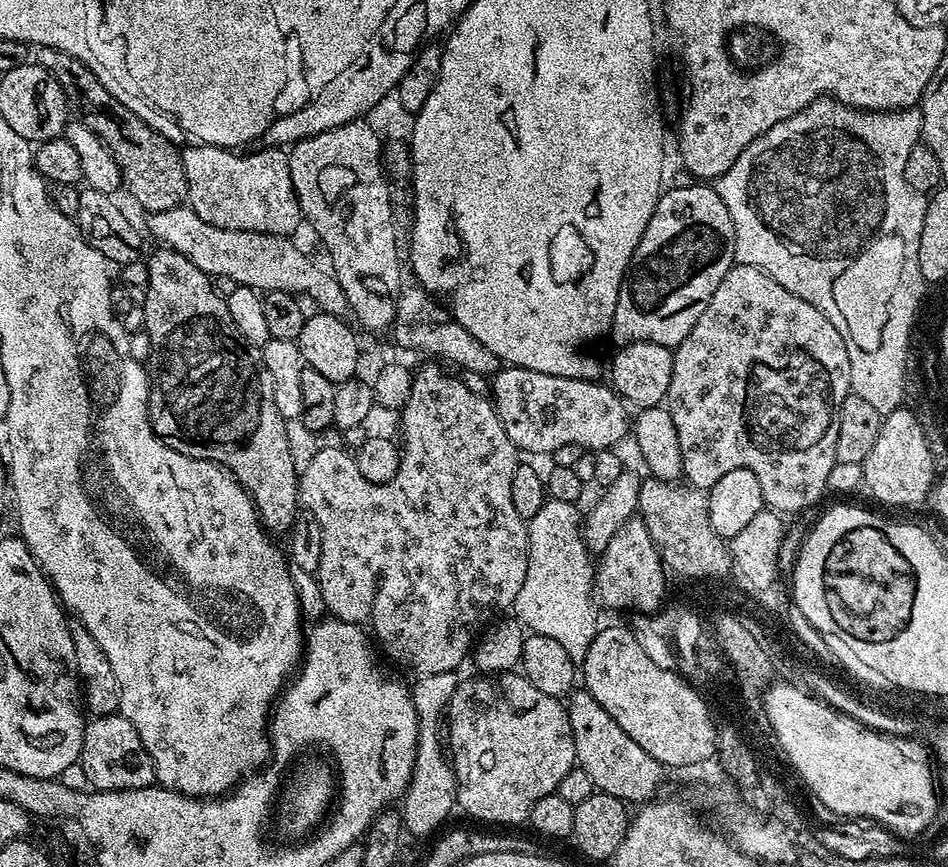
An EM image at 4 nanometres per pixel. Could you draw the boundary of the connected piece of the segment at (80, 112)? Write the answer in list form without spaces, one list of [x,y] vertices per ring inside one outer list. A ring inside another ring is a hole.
[[[57,48],[35,49],[35,63],[40,64],[62,86],[66,98],[74,101],[74,112],[86,127],[94,130],[98,138],[114,154],[114,160],[120,167],[123,187],[145,208],[148,214],[162,210],[174,210],[187,201],[188,188],[186,170],[183,169],[181,149],[168,140],[158,130],[154,130],[138,114],[130,111],[126,104],[120,104],[118,98],[97,73],[90,71],[77,56],[66,54]]]

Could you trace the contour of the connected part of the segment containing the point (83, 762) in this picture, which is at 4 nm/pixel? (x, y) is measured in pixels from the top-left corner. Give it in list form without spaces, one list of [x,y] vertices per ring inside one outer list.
[[[92,716],[85,723],[82,750],[78,768],[84,771],[91,787],[97,792],[121,792],[122,790],[142,790],[157,783],[156,767],[138,738],[138,730],[130,726],[125,716]]]

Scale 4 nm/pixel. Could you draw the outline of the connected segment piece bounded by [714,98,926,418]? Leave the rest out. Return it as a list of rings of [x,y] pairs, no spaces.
[[[821,98],[814,102],[810,102],[798,114],[794,114],[790,118],[786,118],[774,126],[770,126],[770,130],[766,130],[758,138],[754,138],[754,142],[750,142],[750,146],[746,146],[746,150],[742,150],[742,154],[738,154],[734,166],[730,166],[730,170],[726,174],[722,174],[714,181],[716,193],[722,198],[722,202],[726,202],[726,210],[730,210],[730,218],[734,222],[734,234],[736,235],[735,263],[754,266],[758,270],[770,274],[770,278],[774,278],[774,282],[778,282],[778,286],[782,286],[790,294],[794,294],[798,298],[802,298],[814,306],[818,306],[818,310],[822,310],[822,314],[826,314],[826,318],[830,318],[830,322],[834,322],[836,328],[842,329],[849,345],[851,345],[848,353],[850,354],[850,366],[852,367],[852,392],[858,398],[865,400],[869,406],[874,406],[874,410],[878,410],[881,417],[884,418],[888,417],[892,412],[895,412],[906,400],[906,390],[900,387],[900,373],[903,371],[904,361],[904,340],[900,340],[900,348],[880,348],[880,328],[884,328],[884,320],[888,320],[888,316],[884,316],[884,312],[888,312],[888,308],[884,308],[884,304],[888,304],[888,296],[892,296],[892,288],[896,288],[896,276],[900,276],[900,264],[904,264],[904,256],[908,256],[908,252],[912,252],[912,248],[916,248],[916,232],[920,232],[921,213],[926,212],[925,197],[921,195],[921,193],[915,192],[913,188],[908,185],[904,177],[906,157],[909,156],[910,150],[914,150],[916,144],[921,143],[923,130],[924,120],[920,116],[919,107],[906,108],[898,112],[866,112],[862,108],[851,108],[850,105],[844,104],[842,101],[835,98]]]

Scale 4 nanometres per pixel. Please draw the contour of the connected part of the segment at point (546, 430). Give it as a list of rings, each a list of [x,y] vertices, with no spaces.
[[[511,366],[501,367],[500,371],[490,380],[490,399],[496,409],[498,418],[510,442],[521,453],[533,452],[536,456],[547,457],[552,452],[574,443],[575,446],[595,454],[615,449],[616,443],[630,432],[630,412],[625,401],[616,395],[607,383],[566,378],[554,374],[542,374],[538,370],[526,370]]]

